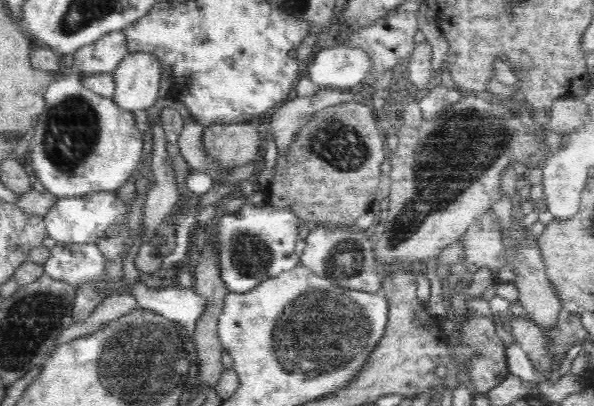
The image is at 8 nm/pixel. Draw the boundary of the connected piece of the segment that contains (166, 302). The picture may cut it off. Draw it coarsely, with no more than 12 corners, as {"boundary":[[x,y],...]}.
{"boundary":[[142,280],[94,285],[95,292],[128,289],[138,307],[156,311],[181,322],[194,335],[206,299],[193,287],[169,283],[150,289]]}

